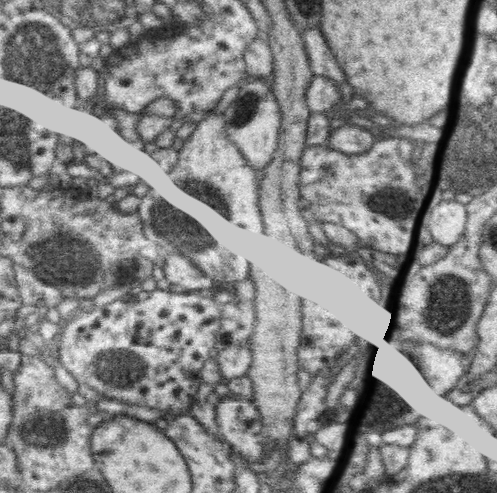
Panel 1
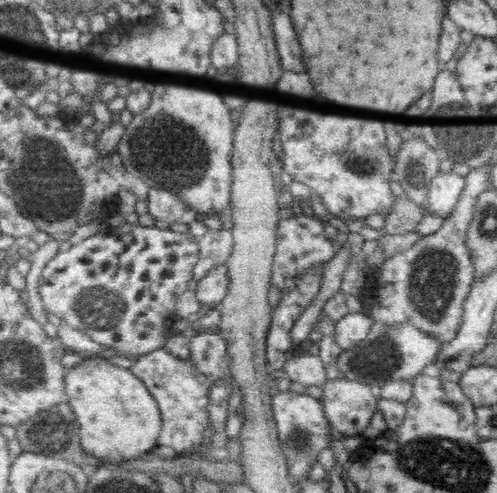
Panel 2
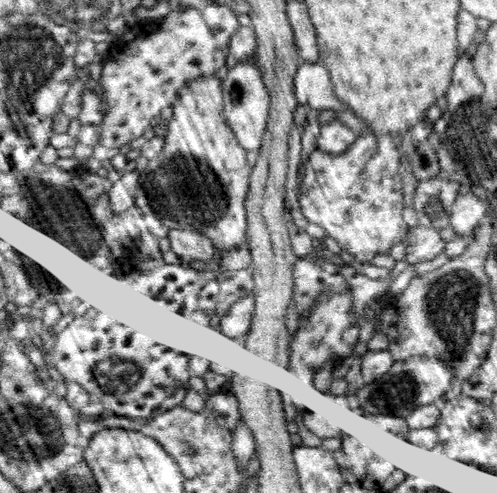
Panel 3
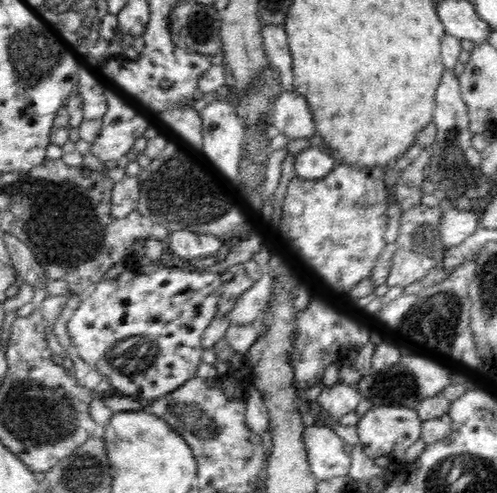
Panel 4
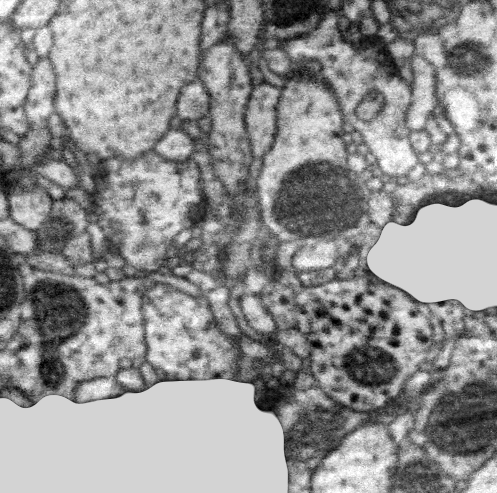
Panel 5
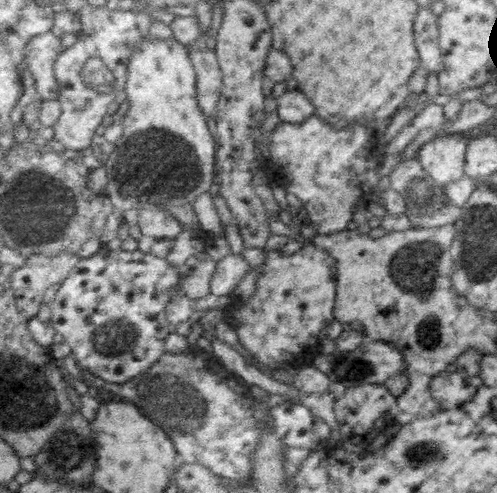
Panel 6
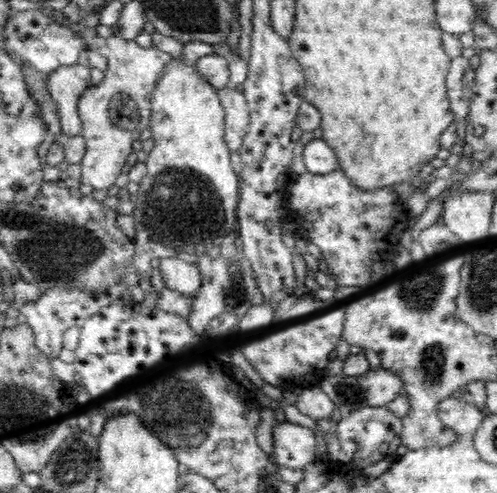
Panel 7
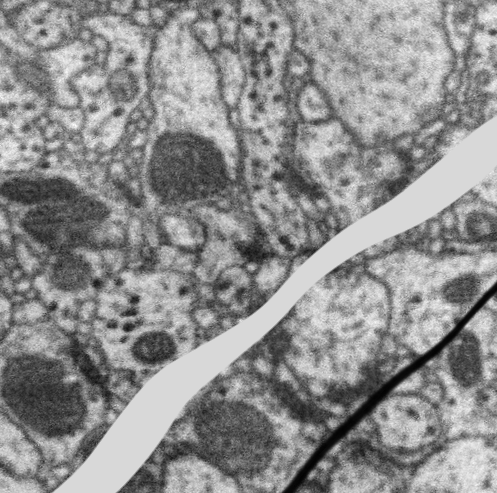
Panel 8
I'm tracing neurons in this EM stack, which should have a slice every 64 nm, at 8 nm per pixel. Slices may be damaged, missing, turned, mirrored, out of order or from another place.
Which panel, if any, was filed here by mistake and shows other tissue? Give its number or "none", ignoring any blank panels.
none

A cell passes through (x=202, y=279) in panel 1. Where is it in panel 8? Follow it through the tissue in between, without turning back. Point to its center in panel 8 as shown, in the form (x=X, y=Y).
(x=186, y=232)

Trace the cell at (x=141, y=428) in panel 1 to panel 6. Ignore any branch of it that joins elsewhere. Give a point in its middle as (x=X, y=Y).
(x=136, y=460)

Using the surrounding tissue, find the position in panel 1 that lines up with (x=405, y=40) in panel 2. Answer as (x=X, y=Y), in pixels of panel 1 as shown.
(x=440, y=46)

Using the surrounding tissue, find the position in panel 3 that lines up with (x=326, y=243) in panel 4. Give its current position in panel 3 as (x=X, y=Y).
(x=348, y=213)

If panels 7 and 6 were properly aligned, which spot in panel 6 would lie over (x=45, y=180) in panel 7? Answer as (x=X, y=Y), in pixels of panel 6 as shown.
(x=17, y=140)

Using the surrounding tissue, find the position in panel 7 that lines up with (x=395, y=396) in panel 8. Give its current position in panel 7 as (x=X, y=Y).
(x=361, y=408)

